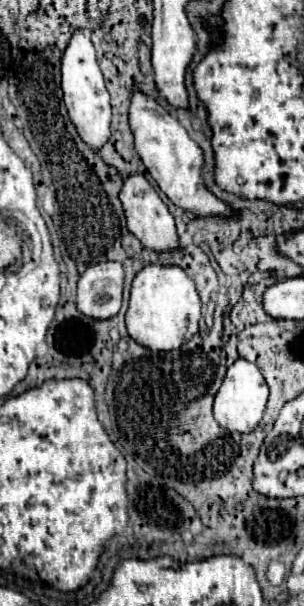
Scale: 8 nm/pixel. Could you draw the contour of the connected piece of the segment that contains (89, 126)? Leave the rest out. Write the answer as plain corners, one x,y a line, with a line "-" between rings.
76,29
72,33
72,39
62,55
62,91
64,91
64,103
68,115
76,125
82,141
88,143
88,147
92,149
100,149
110,137
110,117
112,117
110,97
104,87
94,45
90,41
90,35
84,29

